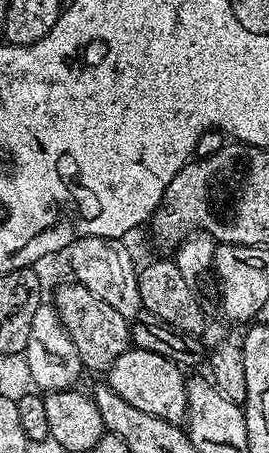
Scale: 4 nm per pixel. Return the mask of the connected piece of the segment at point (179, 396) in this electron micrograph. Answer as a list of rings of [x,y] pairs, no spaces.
[[[131,347],[116,359],[108,370],[108,384],[124,403],[132,403],[132,407],[137,407],[144,411],[144,415],[159,417],[165,421],[182,423],[186,420],[186,382],[188,380],[183,366],[177,365],[169,357],[156,355],[156,351],[148,351]]]

